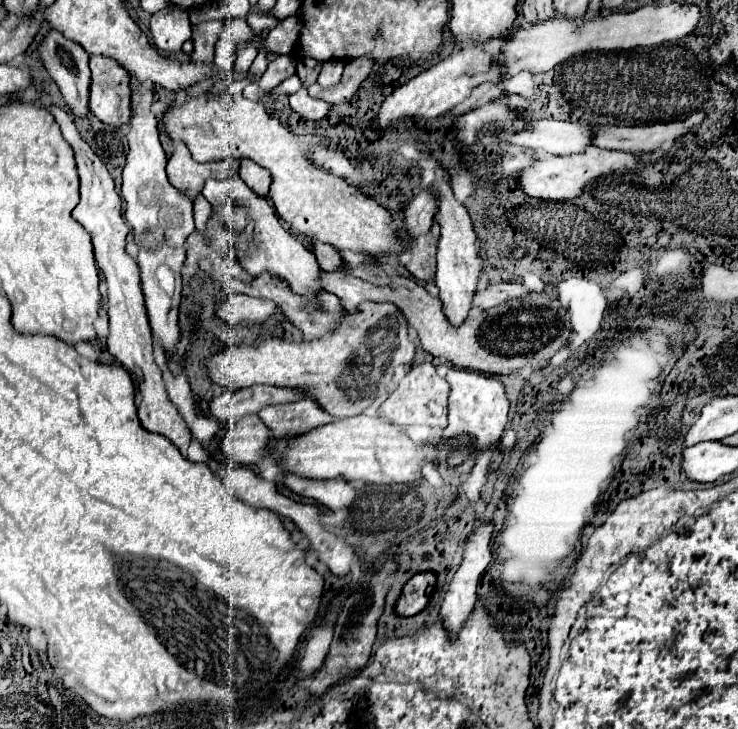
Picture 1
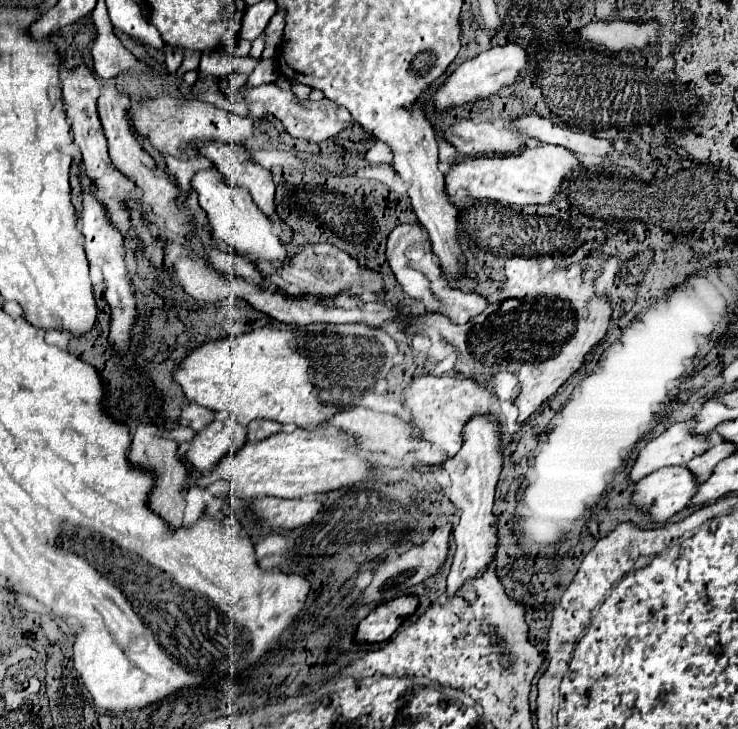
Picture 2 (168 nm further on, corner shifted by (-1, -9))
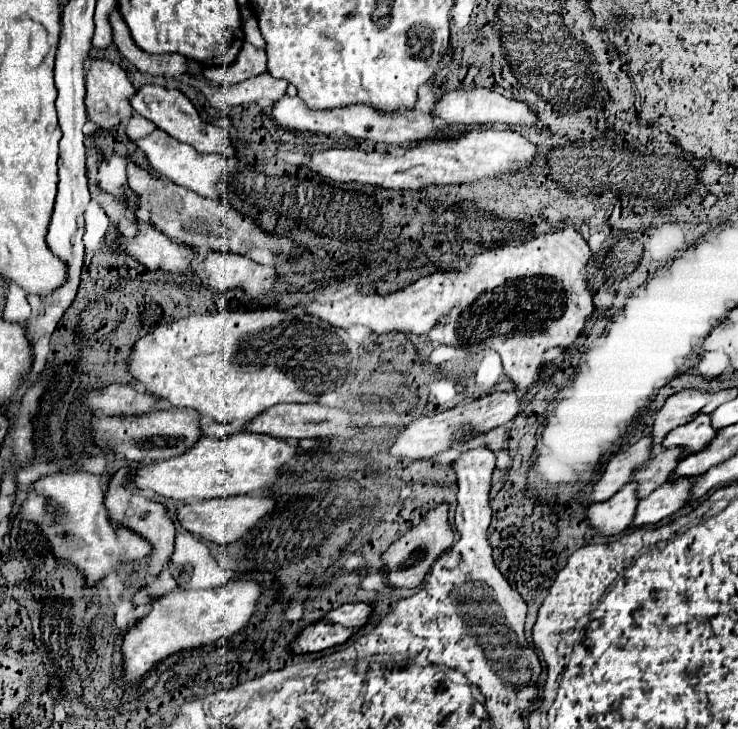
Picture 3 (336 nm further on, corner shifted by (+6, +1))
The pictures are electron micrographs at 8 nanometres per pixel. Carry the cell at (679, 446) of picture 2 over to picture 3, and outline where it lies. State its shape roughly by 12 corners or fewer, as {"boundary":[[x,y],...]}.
{"boundary":[[644,436],[610,458],[584,504],[608,500],[652,460]]}

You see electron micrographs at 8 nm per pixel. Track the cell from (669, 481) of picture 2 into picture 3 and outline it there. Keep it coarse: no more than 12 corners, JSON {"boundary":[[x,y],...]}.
{"boundary":[[628,482],[606,502],[588,508],[604,536],[630,528],[638,506],[638,482]]}

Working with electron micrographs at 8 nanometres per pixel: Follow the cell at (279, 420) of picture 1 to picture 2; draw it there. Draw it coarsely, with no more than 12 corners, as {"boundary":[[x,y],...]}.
{"boundary":[[253,420],[247,426],[247,442],[259,442],[279,432],[273,420]]}

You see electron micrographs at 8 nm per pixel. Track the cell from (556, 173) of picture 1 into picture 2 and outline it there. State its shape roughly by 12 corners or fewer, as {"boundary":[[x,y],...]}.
{"boundary":[[557,146],[479,156],[445,174],[467,190],[507,206],[547,204],[579,166]]}

